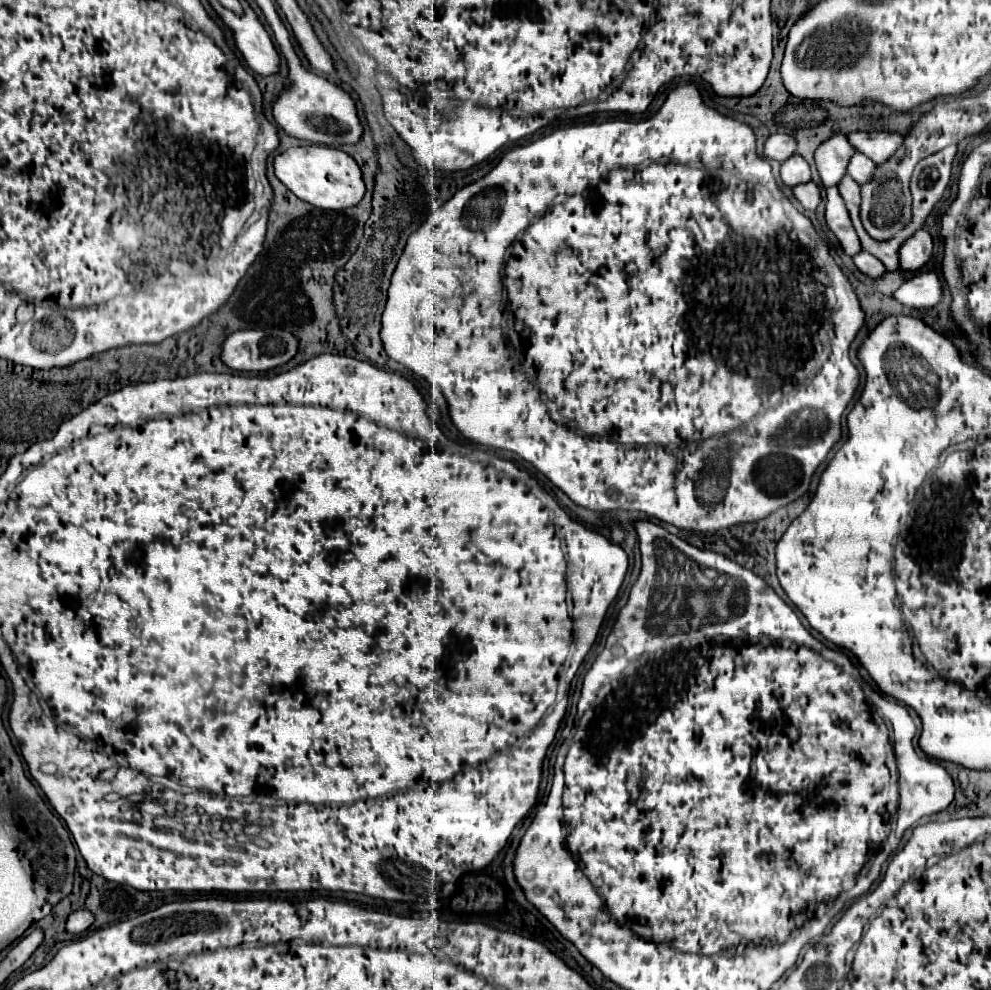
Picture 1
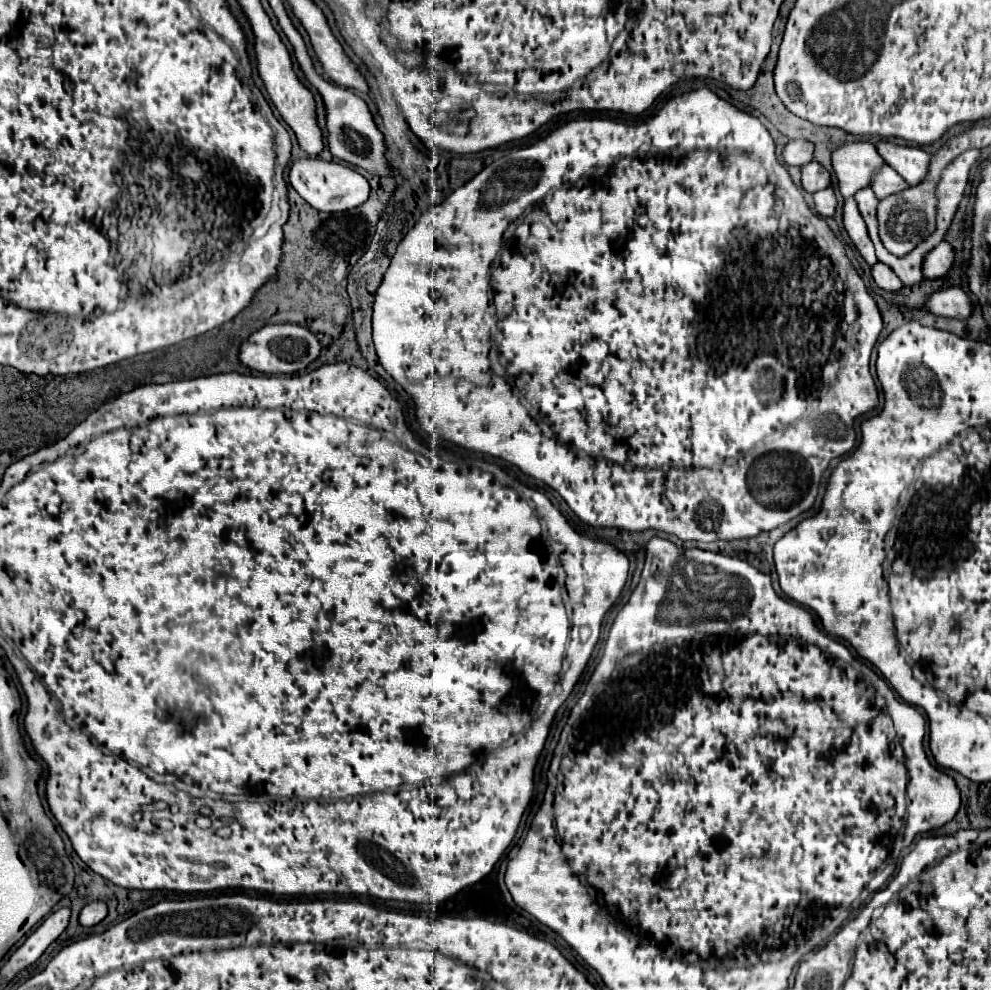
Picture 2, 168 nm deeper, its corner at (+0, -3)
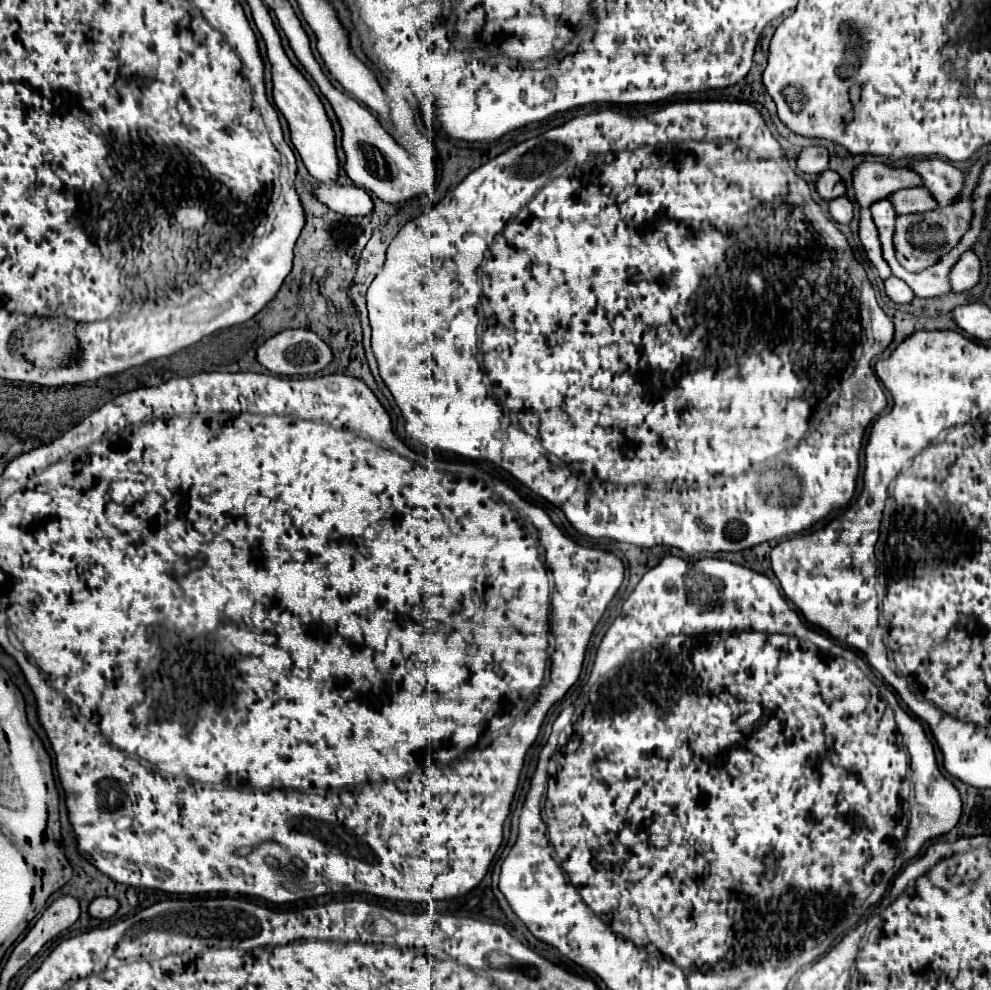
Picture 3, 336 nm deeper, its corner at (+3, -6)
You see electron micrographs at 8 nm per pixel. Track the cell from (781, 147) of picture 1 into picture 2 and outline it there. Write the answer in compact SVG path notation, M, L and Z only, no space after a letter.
M789 140L783 148L783 160L787 166L801 166L813 160L813 144L807 140Z

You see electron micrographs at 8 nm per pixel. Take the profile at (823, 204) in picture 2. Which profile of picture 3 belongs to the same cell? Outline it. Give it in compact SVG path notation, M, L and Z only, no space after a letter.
M838 197L830 201L830 215L842 223L848 225L854 219L854 203L848 197Z

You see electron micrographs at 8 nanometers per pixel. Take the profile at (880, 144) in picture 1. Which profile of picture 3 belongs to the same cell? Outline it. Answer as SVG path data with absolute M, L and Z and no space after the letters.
M924 159L914 163L914 171L924 179L926 189L932 191L940 207L948 207L958 201L958 195L964 187L964 175L960 169L942 159Z

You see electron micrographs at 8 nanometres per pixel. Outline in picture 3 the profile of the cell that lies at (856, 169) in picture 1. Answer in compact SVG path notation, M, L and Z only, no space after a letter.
M906 189L890 195L890 201L894 203L894 209L898 215L912 215L912 213L926 213L938 209L936 199L930 195L928 189Z

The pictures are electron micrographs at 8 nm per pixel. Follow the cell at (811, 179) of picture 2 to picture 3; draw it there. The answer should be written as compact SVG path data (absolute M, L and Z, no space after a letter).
M828 169L820 175L820 179L816 183L816 191L820 193L820 197L832 201L832 199L842 197L846 193L846 185L844 185L844 181L840 179L840 175L836 171Z

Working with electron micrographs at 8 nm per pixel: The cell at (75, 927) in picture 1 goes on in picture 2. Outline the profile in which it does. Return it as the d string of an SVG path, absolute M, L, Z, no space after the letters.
M91 902L91 904L87 904L87 906L81 910L81 914L79 914L79 924L81 924L83 928L91 928L91 926L99 924L105 916L107 916L107 906L105 906L105 902Z

